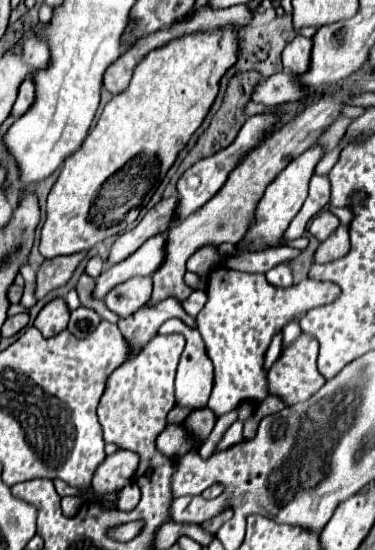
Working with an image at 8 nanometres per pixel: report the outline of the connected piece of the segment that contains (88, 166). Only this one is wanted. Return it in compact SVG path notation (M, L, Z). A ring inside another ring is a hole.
M220 27L176 37L150 51L136 65L130 85L106 103L82 147L62 165L60 177L48 195L46 223L40 239L44 259L92 249L96 243L122 233L126 225L137 219L142 206L134 209L134 205L144 205L166 177L178 153L188 145L190 137L208 115L218 95L220 79L236 59L238 27ZM96 191L98 197L94 197ZM92 201L94 221L110 227L98 227L90 221ZM122 217L126 217L124 221Z

